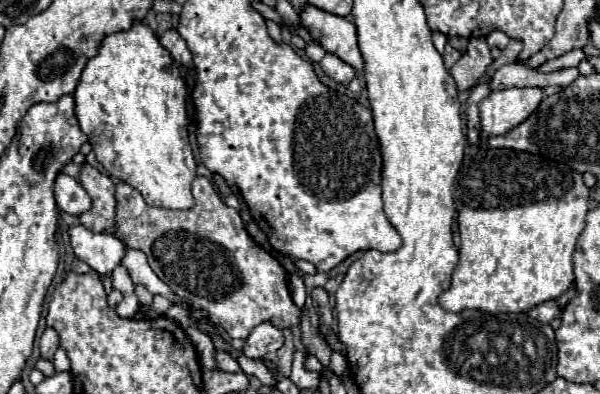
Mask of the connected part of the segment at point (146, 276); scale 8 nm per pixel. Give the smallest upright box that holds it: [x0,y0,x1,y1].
[121,249,185,303]

